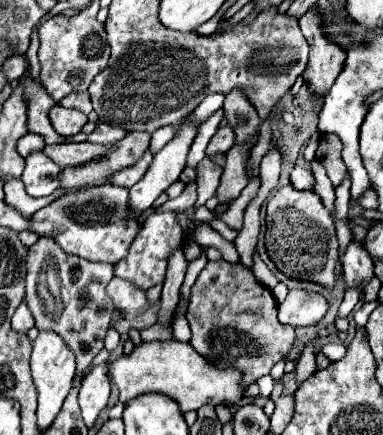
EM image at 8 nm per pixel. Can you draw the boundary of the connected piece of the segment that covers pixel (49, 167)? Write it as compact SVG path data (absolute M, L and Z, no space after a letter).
M35 150L25 158L25 170L21 174L21 180L25 184L25 190L29 196L49 196L59 188L59 174L61 168L43 154L43 150Z

